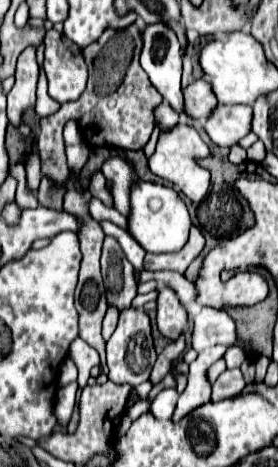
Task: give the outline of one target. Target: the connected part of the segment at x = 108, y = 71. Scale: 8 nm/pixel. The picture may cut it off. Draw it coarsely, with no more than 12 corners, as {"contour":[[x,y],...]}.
{"contour":[[143,28],[83,48],[87,90],[41,118],[41,172],[69,180],[63,126],[91,148],[141,150],[163,96]]}

